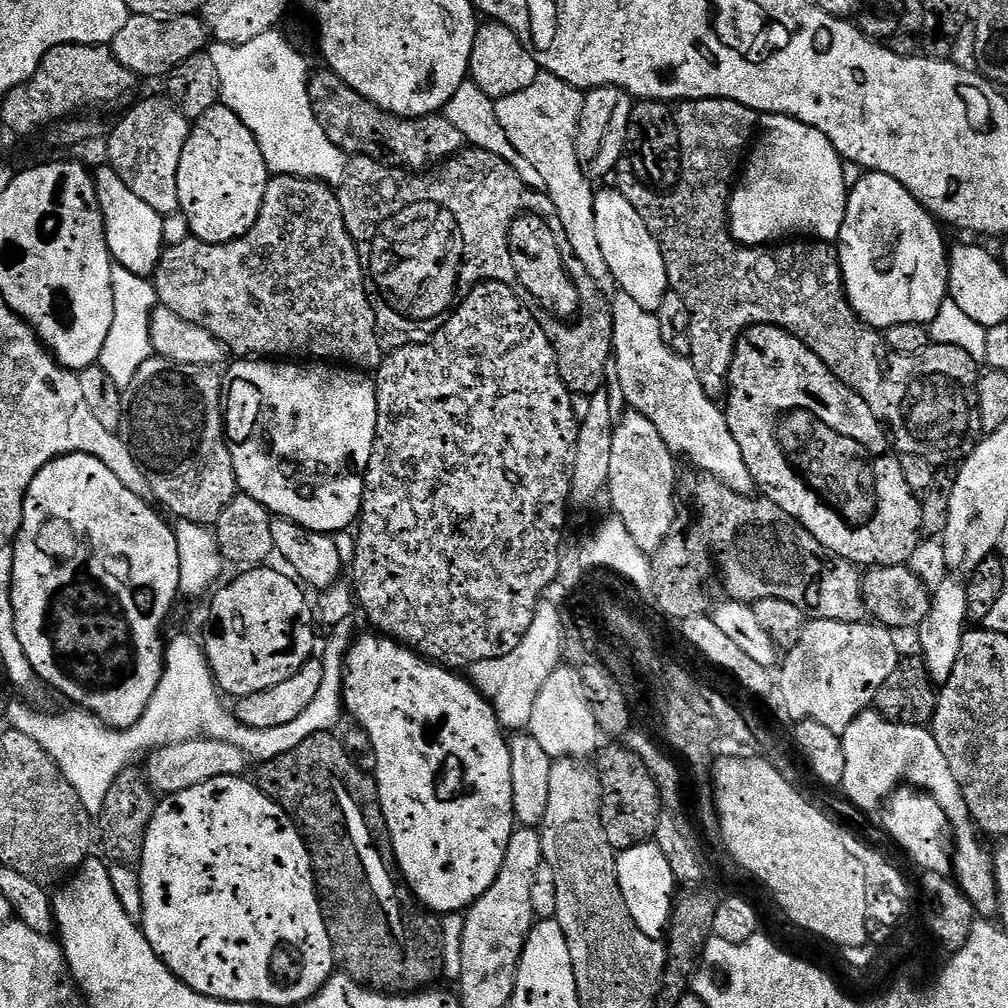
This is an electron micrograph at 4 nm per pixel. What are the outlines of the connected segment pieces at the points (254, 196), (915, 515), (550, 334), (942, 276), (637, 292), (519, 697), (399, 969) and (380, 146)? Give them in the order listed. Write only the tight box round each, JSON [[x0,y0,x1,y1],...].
[[178,103,270,244],[726,324,924,566],[539,282,612,398],[838,171,949,330],[594,191,670,313],[466,603,566,734],[254,732,444,994],[308,71,466,170]]

